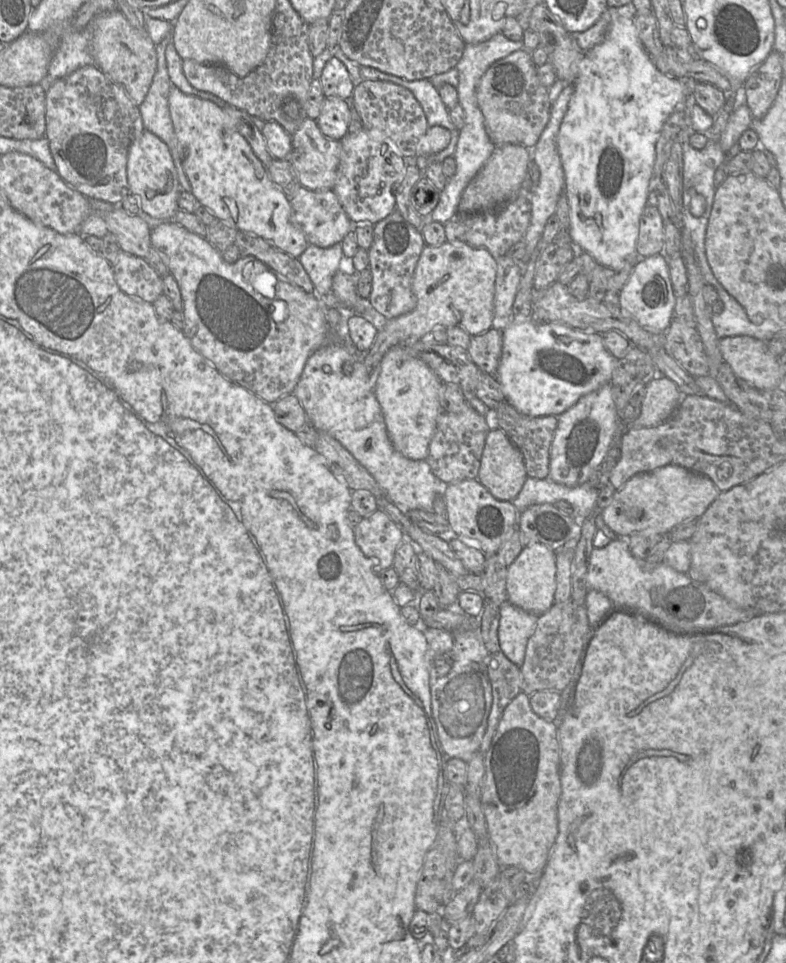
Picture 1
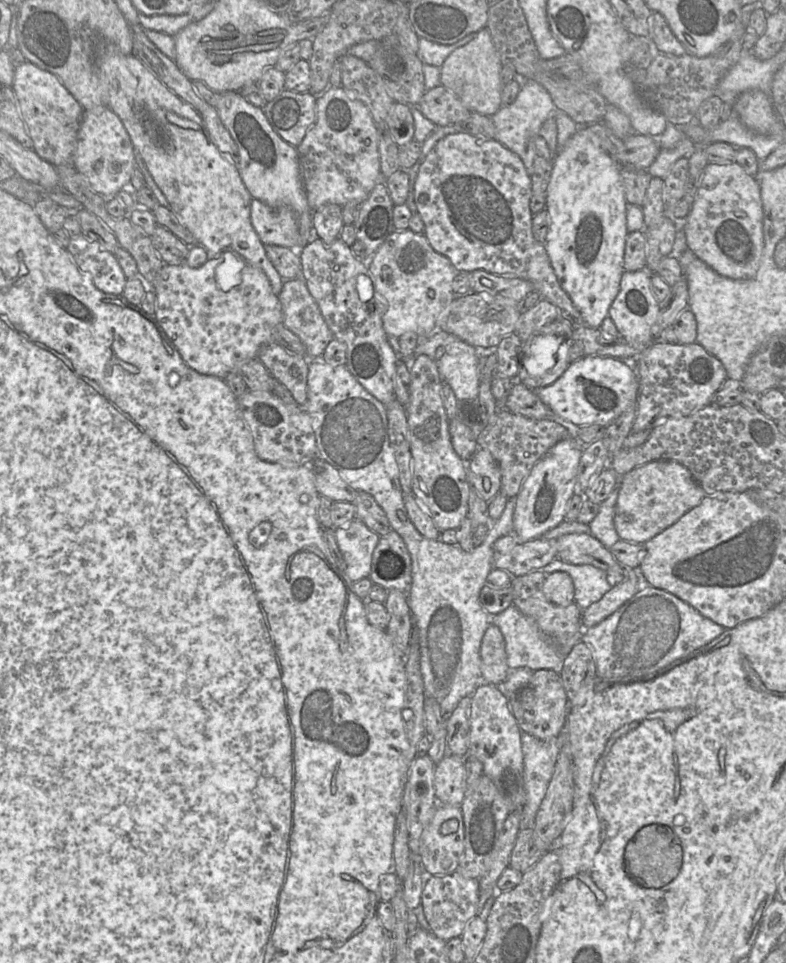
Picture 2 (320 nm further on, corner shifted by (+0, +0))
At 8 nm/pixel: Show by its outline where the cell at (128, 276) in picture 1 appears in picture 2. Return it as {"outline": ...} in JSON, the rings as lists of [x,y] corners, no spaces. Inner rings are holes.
{"outline":[[[82,234],[72,237],[66,250],[99,290],[111,295],[123,293],[127,278],[113,253]]]}

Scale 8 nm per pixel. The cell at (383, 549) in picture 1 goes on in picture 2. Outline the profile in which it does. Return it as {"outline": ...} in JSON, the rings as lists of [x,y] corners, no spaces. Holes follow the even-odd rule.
{"outline":[[[358,519],[335,528],[335,536],[345,562],[347,579],[354,583],[369,578],[373,552],[380,536]]]}

